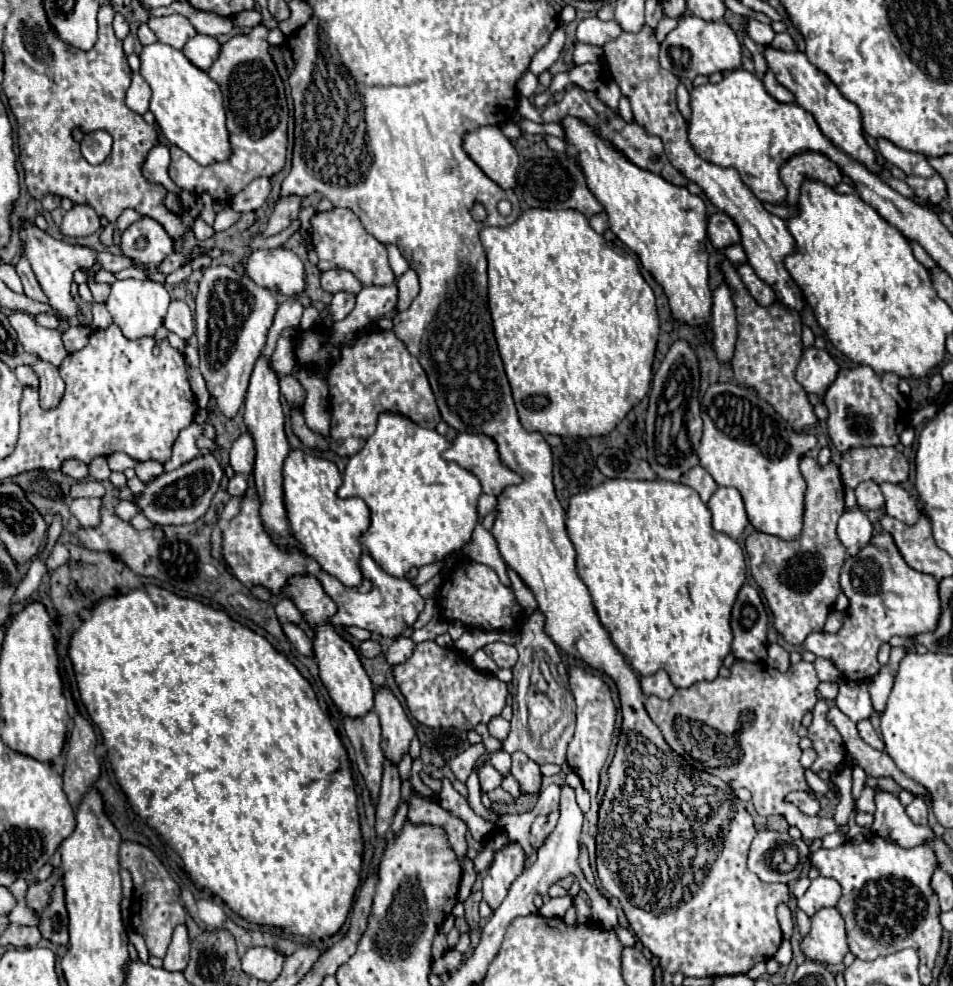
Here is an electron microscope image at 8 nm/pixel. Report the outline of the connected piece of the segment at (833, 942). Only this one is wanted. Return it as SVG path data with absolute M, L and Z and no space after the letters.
M822 908L810 920L812 928L802 940L802 952L824 964L840 964L850 952L842 914L836 908Z

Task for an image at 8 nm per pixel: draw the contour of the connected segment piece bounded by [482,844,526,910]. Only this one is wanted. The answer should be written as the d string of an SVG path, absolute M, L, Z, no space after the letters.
M510 844L508 848L502 848L496 854L492 866L488 868L482 880L482 894L492 910L496 910L502 904L506 892L510 890L510 884L522 874L524 866L524 850L518 844Z

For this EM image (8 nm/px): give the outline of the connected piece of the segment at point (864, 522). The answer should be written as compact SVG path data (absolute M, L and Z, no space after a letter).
M856 506L854 510L844 510L838 522L838 540L850 556L856 556L872 538L872 524L866 514Z

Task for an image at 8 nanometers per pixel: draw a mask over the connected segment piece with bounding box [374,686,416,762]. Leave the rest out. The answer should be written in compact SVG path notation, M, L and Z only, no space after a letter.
M386 686L378 688L374 694L374 712L380 718L382 728L382 750L392 762L400 762L402 754L408 752L410 740L414 738L414 728L394 692Z

